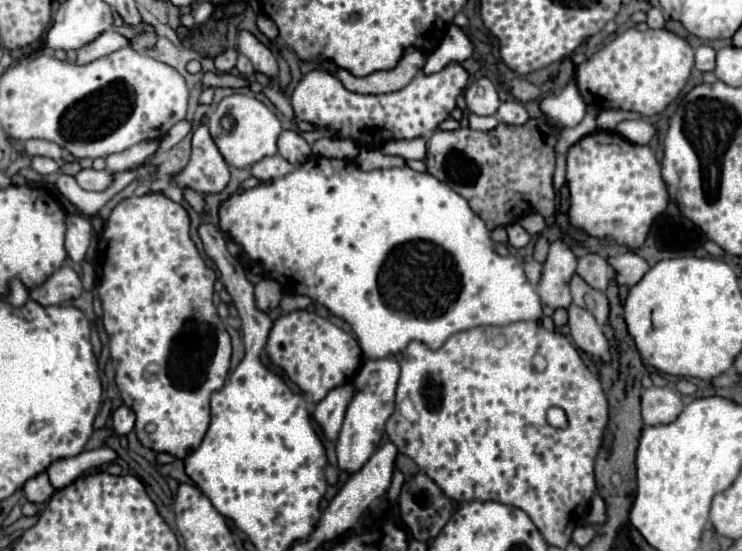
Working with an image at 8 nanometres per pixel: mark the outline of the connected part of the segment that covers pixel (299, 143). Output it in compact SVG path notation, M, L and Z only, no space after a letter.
M283 130L277 140L279 154L293 166L301 166L311 156L311 146L297 130Z

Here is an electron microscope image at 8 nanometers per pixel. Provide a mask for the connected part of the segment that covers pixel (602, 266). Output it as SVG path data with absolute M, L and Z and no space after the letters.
M587 254L579 260L577 264L577 274L595 290L605 292L611 278L613 278L613 268L605 262L603 256L599 254Z

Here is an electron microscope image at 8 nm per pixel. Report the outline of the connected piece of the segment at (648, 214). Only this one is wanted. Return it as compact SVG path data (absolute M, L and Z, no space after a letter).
M595 130L567 148L569 224L593 238L613 238L619 246L643 248L653 222L669 206L661 164L651 146L627 142L611 130Z

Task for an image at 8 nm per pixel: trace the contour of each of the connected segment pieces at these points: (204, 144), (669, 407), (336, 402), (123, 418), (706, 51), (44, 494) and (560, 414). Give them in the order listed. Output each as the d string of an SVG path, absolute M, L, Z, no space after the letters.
M207 118L193 132L191 158L181 174L171 178L179 188L193 188L197 192L221 192L229 182L229 166L217 150L207 130Z
M651 386L641 394L641 416L645 426L669 424L683 410L681 396L669 388Z
M343 384L343 386L337 386L335 390L331 390L321 402L315 404L313 418L319 422L319 426L323 428L325 436L329 440L337 440L337 434L343 424L345 408L347 408L351 396L353 396L353 386Z
M119 406L113 412L113 430L119 436L125 436L133 430L133 426L135 426L135 412L129 406Z
M699 46L695 50L695 68L701 72L715 70L715 50L711 46Z
M43 472L43 474L39 474L39 476L31 478L31 480L27 480L25 486L23 486L23 490L25 490L27 500L33 502L33 504L47 502L51 498L51 494L55 492L55 488L51 486L51 482L47 478L47 472Z
M551 408L547 412L547 420L549 420L551 426L557 426L557 428L567 426L567 418L565 418L565 412L561 408Z

